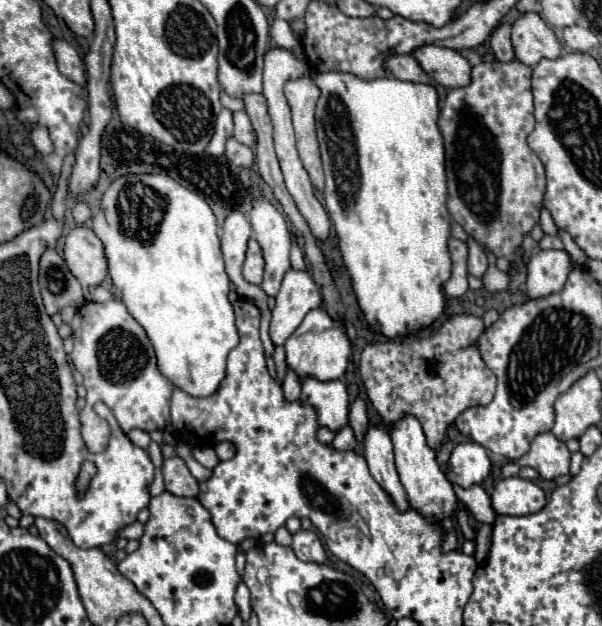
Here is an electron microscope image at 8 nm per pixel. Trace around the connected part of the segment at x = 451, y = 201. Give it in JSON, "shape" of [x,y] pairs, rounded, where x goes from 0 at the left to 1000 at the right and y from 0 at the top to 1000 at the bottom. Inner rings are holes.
{"shape":[[[811,97],[811,101],[794,101],[784,107],[784,129],[774,139],[757,139],[751,145],[744,145],[738,171],[731,177],[728,187],[728,203],[734,209],[738,219],[738,235],[741,235],[741,283],[744,283],[744,337],[751,343],[754,353],[761,353],[771,369],[787,379],[804,398],[814,398],[824,411],[850,411],[857,404],[857,398],[867,388],[867,379],[874,372],[884,369],[884,363],[894,356],[894,343],[897,343],[897,331],[900,331],[900,312],[907,302],[907,283],[904,283],[904,264],[900,257],[887,248],[884,254],[884,238],[874,228],[874,219],[887,209],[887,168],[884,168],[884,145],[880,145],[880,123],[884,123],[884,110],[864,97],[847,97],[847,101],[834,101],[834,97]]]}

